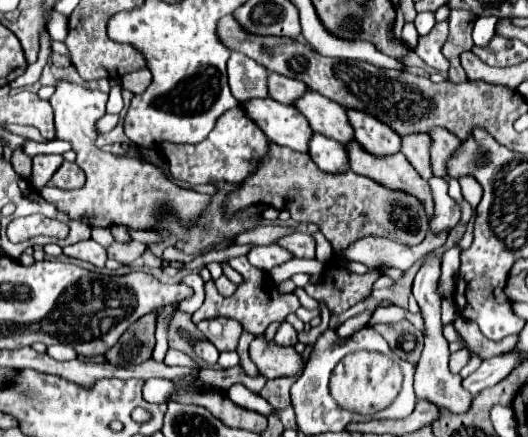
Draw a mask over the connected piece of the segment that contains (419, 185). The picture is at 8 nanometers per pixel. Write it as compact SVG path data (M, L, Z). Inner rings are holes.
M357 141L349 143L347 151L351 159L351 171L363 177L373 177L373 181L385 185L385 189L401 189L403 193L417 197L425 205L429 221L433 219L433 195L429 183L417 177L417 171L409 165L409 161L405 161L401 153L391 157L373 157L365 153Z

